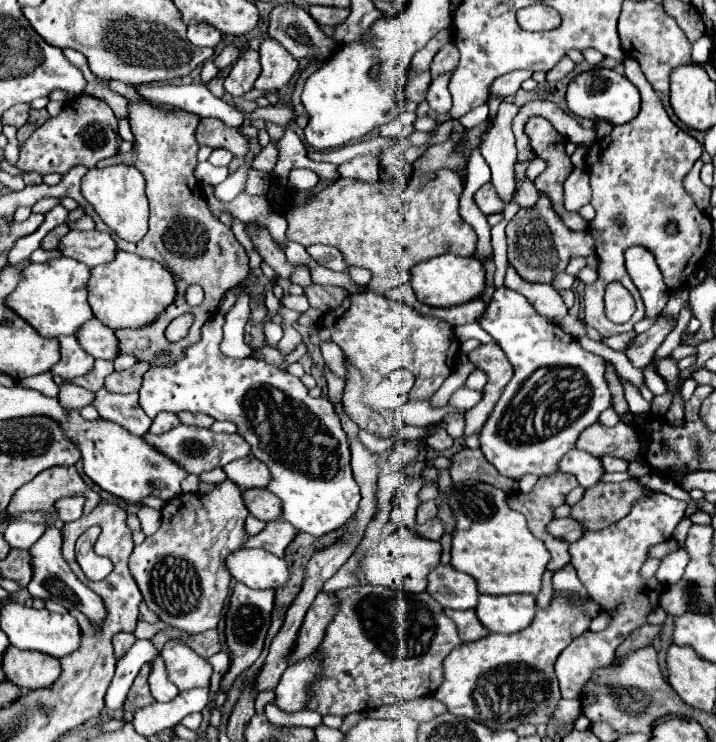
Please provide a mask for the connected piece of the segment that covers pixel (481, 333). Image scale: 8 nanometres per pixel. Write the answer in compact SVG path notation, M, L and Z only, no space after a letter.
M466 323L454 328L457 339L463 343L471 338L478 339L482 344L493 341L493 338L477 323Z

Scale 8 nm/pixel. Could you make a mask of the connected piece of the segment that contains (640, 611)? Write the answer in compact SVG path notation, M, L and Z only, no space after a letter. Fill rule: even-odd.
M654 493L650 499L644 499L644 501L638 501L634 507L632 507L632 513L628 513L624 519L620 519L620 521L616 521L616 523L612 523L610 527L604 527L604 529L600 529L600 531L594 531L594 535L584 535L584 537L580 537L576 543L572 543L570 545L570 555L572 555L572 565L574 565L574 569L578 571L578 579L582 581L582 585L584 585L584 589L586 589L586 593L588 593L588 597L592 599L592 601L596 601L598 605L600 605L600 609L602 611L606 611L608 615L610 615L610 625L604 629L604 631L600 631L600 633L584 633L584 635L580 635L580 637L576 637L562 653L560 653L560 657L558 657L558 661L556 661L556 675L558 675L558 681L560 681L560 689L562 689L562 697L564 699L580 699L580 695L582 695L582 687L586 685L586 681L590 681L590 677L592 677L592 673L596 671L596 669L600 669L600 667L608 667L612 661L614 661L614 651L616 651L616 647L632 633L632 631L636 631L638 627L642 627L644 623L646 623L646 617L660 605L660 593L662 593L662 587L660 587L660 591L658 589L654 589L654 599L652 599L652 595L650 595L650 585L646 585L646 581L640 577L640 567L644 565L644 561L646 561L646 555L648 555L648 549L652 547L652 545L656 545L656 543L662 543L662 541L666 541L666 539L670 539L672 537L672 533L674 533L674 529L676 529L676 525L680 523L680 519L684 517L684 501L678 501L678 499L672 499L670 495L666 495L666 493Z

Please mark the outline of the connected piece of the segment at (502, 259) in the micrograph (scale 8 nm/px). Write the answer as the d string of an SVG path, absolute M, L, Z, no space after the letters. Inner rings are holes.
M506 221L498 223L492 227L492 247L494 247L494 263L496 263L496 275L494 275L494 283L496 287L504 285L504 271L506 271L506 235L504 235L504 227Z

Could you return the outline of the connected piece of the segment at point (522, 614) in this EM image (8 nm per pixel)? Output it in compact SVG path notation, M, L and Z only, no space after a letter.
M480 595L476 613L482 625L492 633L518 633L526 629L536 615L536 597L532 595Z

